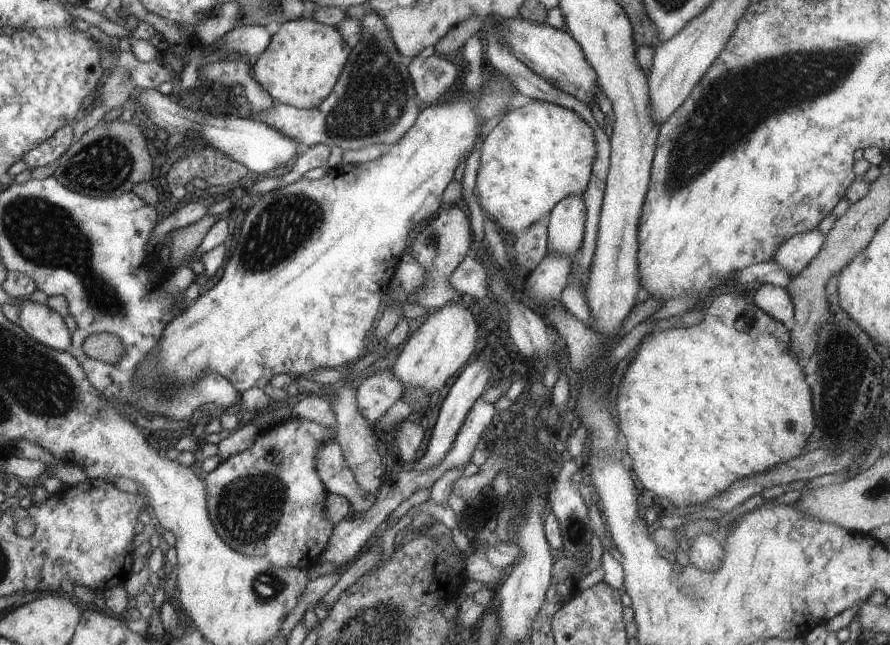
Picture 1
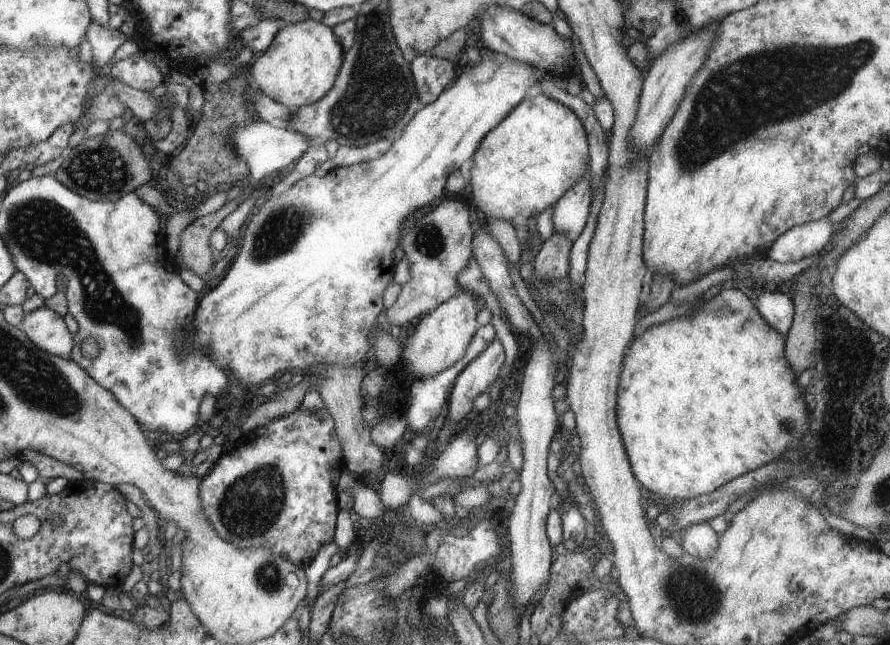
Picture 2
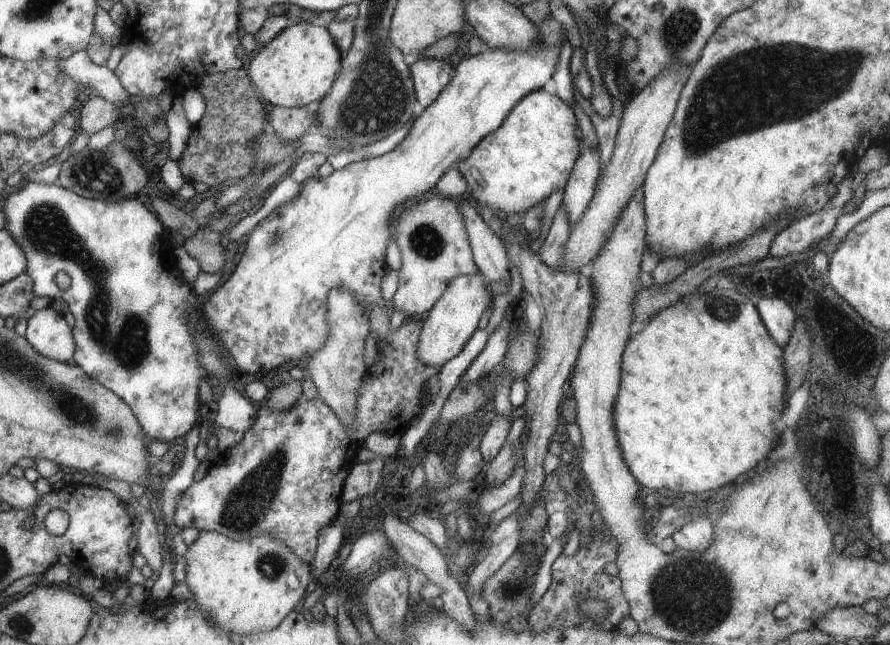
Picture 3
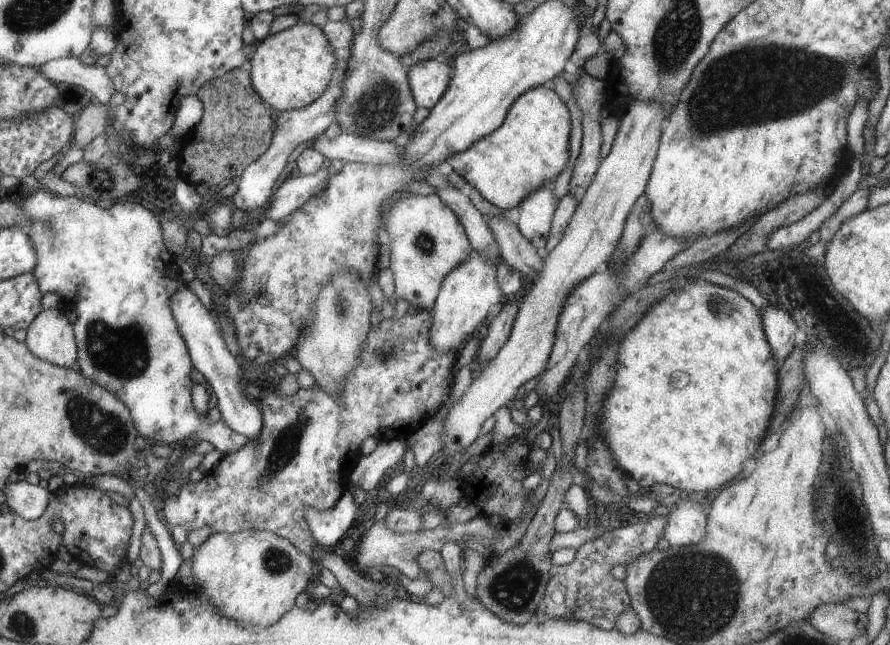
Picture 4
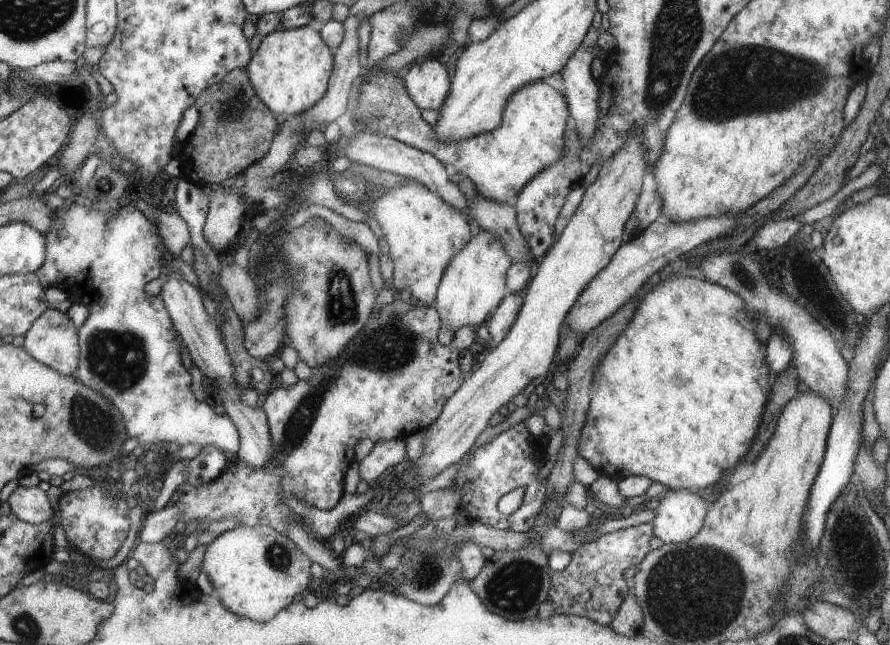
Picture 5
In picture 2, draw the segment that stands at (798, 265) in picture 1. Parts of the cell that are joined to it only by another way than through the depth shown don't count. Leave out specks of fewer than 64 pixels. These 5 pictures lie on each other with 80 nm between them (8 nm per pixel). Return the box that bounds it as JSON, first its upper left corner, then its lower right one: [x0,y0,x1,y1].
[765,217,835,264]

